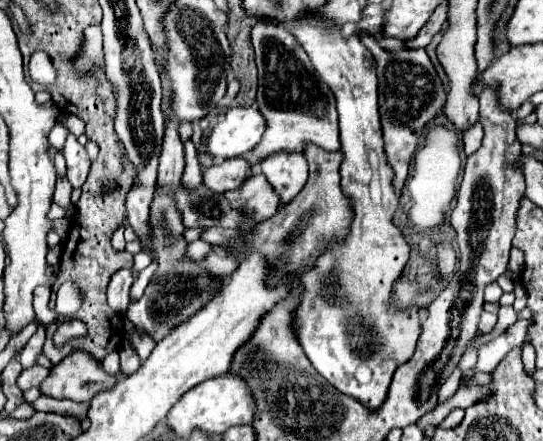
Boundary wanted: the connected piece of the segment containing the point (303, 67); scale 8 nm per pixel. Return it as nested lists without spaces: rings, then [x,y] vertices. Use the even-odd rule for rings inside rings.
[[[259,19],[251,29],[251,43],[255,49],[255,63],[257,63],[257,71],[259,71],[257,101],[259,101],[259,109],[263,111],[263,117],[267,119],[267,131],[263,133],[259,147],[253,149],[249,163],[255,165],[263,157],[267,157],[271,153],[279,153],[279,151],[303,151],[305,143],[319,145],[325,151],[337,151],[339,149],[339,129],[337,129],[335,99],[333,99],[329,87],[319,79],[319,75],[311,67],[305,51],[299,47],[299,43],[293,39],[293,35],[281,23],[275,23],[269,19]]]

